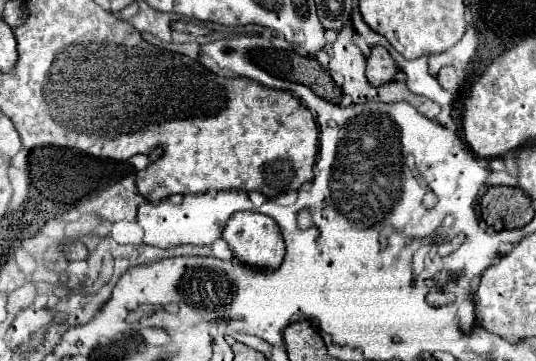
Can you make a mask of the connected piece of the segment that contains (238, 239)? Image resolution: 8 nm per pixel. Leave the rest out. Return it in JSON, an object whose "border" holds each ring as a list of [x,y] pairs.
{"border":[[[236,212],[226,222],[222,238],[228,242],[236,260],[242,264],[252,264],[260,268],[278,268],[282,264],[282,258],[286,256],[286,244],[278,224],[270,216],[258,212]]]}

